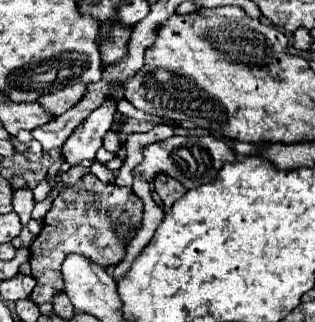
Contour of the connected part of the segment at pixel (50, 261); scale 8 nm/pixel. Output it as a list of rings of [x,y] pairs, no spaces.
[[[85,174],[77,184],[63,188],[59,196],[53,200],[51,210],[43,220],[43,230],[31,244],[31,274],[37,280],[31,300],[35,304],[51,302],[53,294],[63,290],[61,264],[67,254],[77,252],[101,266],[115,266],[123,260],[123,246],[119,246],[119,238],[111,230],[111,218],[123,218],[123,222],[141,222],[143,218],[143,202],[131,188],[121,188],[117,184],[105,184],[93,174]]]

